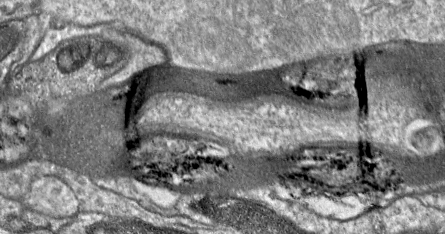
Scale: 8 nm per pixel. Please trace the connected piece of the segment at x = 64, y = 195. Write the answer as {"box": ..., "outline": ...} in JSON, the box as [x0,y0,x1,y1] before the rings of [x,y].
{"box":[22,175,80,217],"outline":[[[53,175],[35,178],[22,202],[27,208],[51,217],[74,217],[80,212],[71,188]]]}

